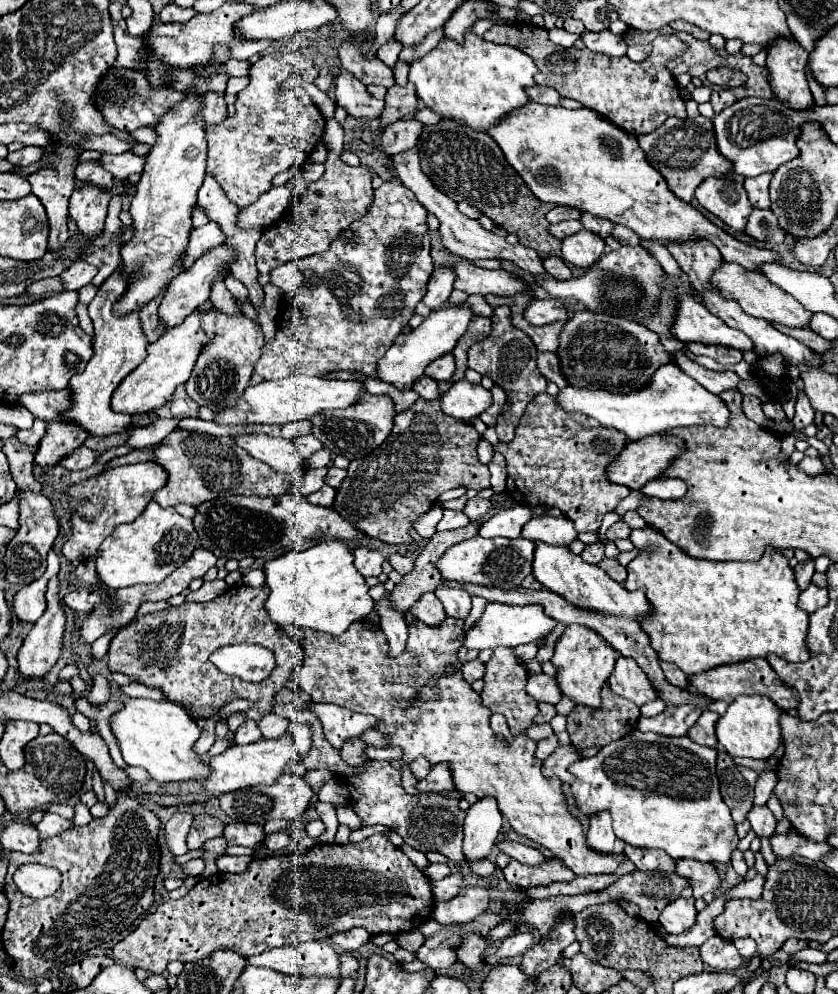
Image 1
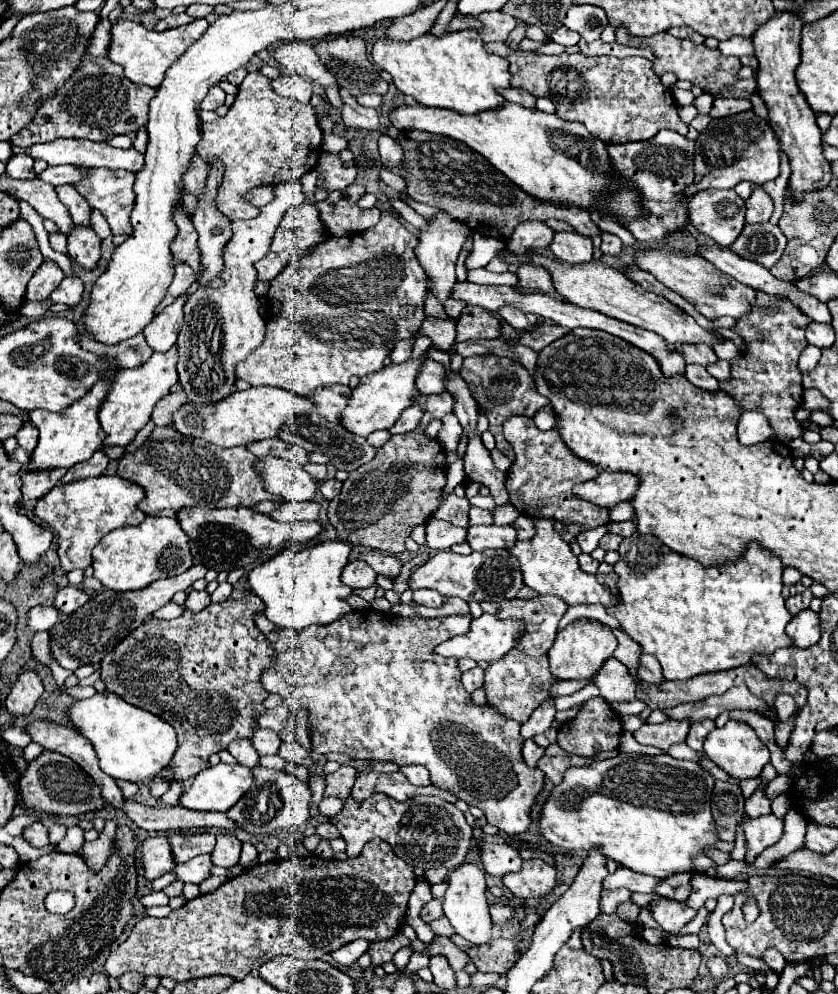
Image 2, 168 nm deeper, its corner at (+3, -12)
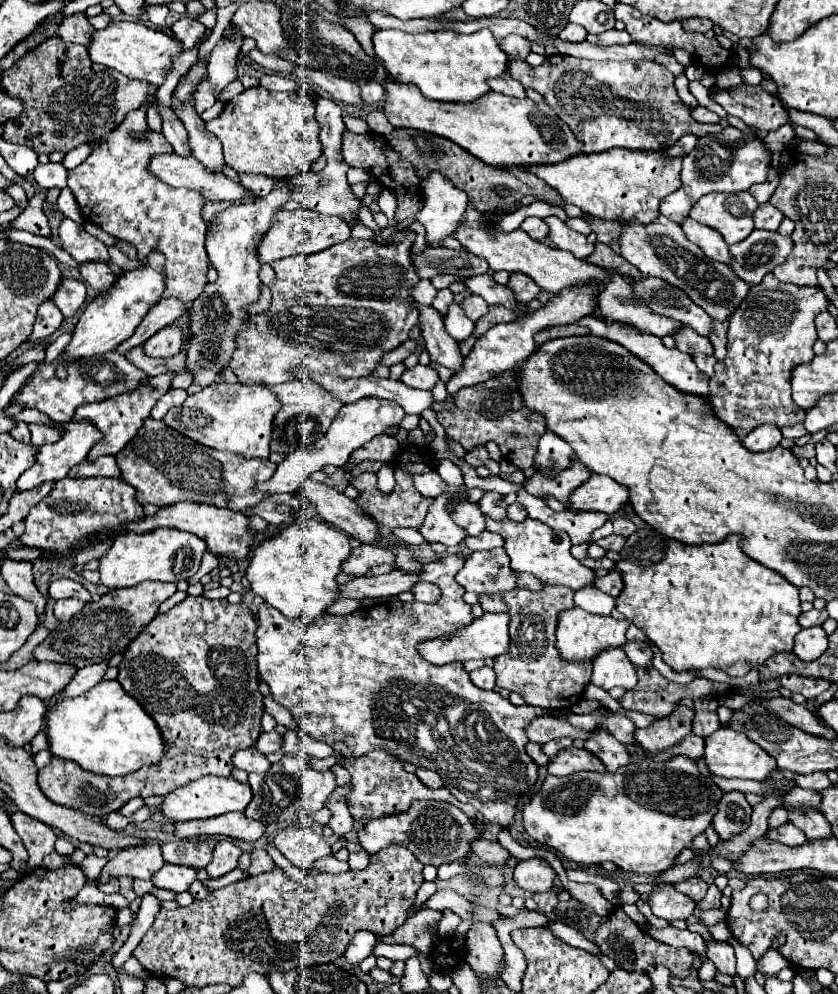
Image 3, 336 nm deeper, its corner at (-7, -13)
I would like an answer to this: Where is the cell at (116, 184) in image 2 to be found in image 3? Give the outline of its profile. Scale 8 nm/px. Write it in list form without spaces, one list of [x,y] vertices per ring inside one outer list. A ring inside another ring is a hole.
[[[133,111],[119,129],[99,139],[99,145],[93,147],[93,153],[79,167],[69,171],[67,187],[81,205],[83,217],[109,235],[133,243],[141,261],[153,249],[163,251],[167,257],[167,287],[163,297],[179,295],[179,299],[191,305],[207,285],[211,265],[205,249],[207,221],[201,215],[207,199],[203,199],[199,191],[175,189],[159,181],[147,169],[147,159],[155,153],[171,153],[171,145],[163,133],[155,133],[147,127],[145,111]]]

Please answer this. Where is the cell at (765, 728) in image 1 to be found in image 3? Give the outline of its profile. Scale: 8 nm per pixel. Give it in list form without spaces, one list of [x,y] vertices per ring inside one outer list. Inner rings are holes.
[[[717,729],[715,733],[711,733],[705,739],[705,761],[707,767],[713,775],[717,777],[725,777],[725,779],[755,779],[755,781],[763,781],[771,771],[777,769],[775,759],[771,759],[771,755],[759,747],[757,743],[753,743],[745,733],[733,731],[733,729]]]

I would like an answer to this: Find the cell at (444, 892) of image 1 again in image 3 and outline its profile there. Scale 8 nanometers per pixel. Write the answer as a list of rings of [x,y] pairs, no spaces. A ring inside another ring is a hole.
[[[421,909],[413,917],[409,917],[395,935],[383,939],[385,943],[407,943],[417,947],[423,953],[431,951],[433,945],[433,929],[439,925],[443,913],[433,909]]]

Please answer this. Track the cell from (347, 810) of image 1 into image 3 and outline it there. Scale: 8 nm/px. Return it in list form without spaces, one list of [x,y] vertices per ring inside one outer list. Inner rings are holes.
[[[331,755],[331,757],[327,757],[327,759],[311,757],[311,767],[313,767],[315,771],[325,771],[325,769],[331,769],[335,763],[337,763],[337,755]]]

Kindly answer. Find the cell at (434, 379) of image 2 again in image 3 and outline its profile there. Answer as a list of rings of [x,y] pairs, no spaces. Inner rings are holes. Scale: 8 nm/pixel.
[[[415,365],[413,369],[405,369],[405,373],[401,375],[401,381],[409,387],[431,391],[435,387],[435,383],[439,381],[439,373],[431,365],[427,365],[427,367]]]

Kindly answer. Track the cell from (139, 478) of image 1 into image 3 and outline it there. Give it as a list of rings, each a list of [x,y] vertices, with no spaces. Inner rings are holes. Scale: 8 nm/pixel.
[[[65,477],[55,483],[53,491],[35,505],[25,519],[25,533],[21,541],[29,547],[41,547],[59,553],[65,559],[71,559],[75,565],[87,565],[93,559],[99,559],[109,551],[113,539],[125,533],[129,523],[141,521],[145,517],[143,507],[135,499],[135,487],[125,483],[121,477],[89,477],[89,479],[71,479]],[[107,531],[107,537],[99,537]],[[89,539],[89,543],[85,543]],[[85,543],[85,545],[81,545]]]

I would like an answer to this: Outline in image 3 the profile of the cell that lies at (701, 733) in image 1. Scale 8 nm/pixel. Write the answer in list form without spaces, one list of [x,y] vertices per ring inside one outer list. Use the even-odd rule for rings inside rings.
[[[697,713],[693,719],[693,731],[695,731],[695,735],[699,735],[703,739],[707,735],[711,735],[713,731],[717,731],[719,727],[721,727],[721,723],[719,723],[717,713]]]

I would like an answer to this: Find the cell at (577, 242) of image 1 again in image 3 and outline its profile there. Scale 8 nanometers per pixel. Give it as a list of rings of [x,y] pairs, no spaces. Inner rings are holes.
[[[545,217],[545,223],[547,223],[549,229],[551,229],[549,239],[551,239],[551,243],[553,243],[557,249],[569,251],[569,253],[573,253],[573,255],[579,257],[579,259],[587,259],[587,257],[593,253],[595,245],[593,245],[591,241],[587,241],[585,235],[581,235],[581,233],[569,229],[559,217]]]

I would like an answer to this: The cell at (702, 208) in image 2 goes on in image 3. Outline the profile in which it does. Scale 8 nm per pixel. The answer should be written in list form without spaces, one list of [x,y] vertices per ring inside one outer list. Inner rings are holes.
[[[749,191],[709,193],[693,205],[689,217],[717,229],[729,245],[735,245],[753,231],[753,213],[757,205],[759,203]]]

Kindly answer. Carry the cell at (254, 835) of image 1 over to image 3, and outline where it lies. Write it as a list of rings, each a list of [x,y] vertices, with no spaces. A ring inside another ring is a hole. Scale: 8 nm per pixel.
[[[219,841],[215,851],[213,851],[213,861],[205,867],[205,871],[211,875],[211,877],[221,877],[225,873],[229,873],[231,869],[237,867],[237,861],[239,861],[239,855],[243,851],[231,843],[231,841]]]

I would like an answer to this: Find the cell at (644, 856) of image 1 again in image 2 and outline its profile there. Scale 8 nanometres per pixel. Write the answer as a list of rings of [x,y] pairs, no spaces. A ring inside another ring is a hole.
[[[677,874],[677,876],[669,876],[665,878],[657,888],[655,888],[655,894],[659,896],[665,896],[665,898],[673,898],[677,902],[685,902],[691,894],[691,888],[689,888],[689,878],[693,874]]]

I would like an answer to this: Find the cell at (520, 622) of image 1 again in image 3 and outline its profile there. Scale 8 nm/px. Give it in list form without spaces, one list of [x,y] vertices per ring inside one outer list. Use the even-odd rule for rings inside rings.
[[[483,613],[479,619],[473,619],[473,623],[465,629],[459,629],[447,637],[425,641],[419,645],[419,651],[423,653],[423,659],[433,665],[445,665],[453,661],[467,661],[467,659],[487,659],[487,657],[499,657],[509,651],[509,615],[507,613]]]

